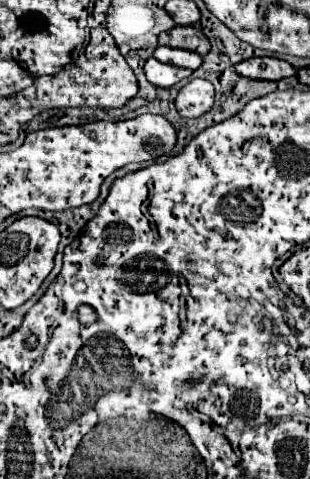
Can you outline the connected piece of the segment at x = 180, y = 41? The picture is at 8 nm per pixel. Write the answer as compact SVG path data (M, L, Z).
M175 27L171 31L165 31L159 35L159 45L189 49L189 51L199 53L201 57L205 57L211 49L209 39L195 27Z

